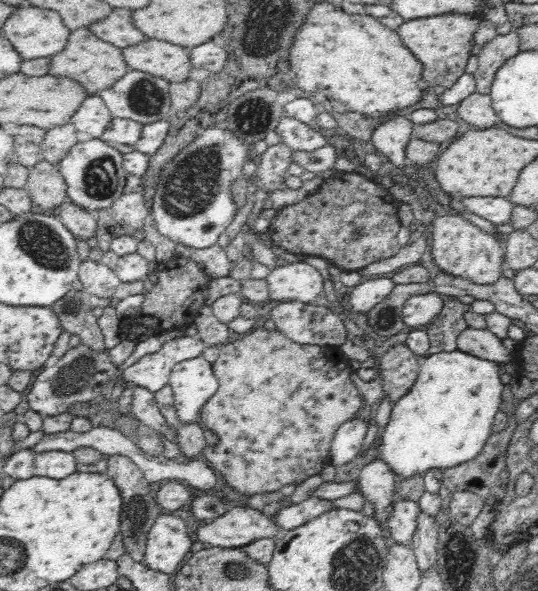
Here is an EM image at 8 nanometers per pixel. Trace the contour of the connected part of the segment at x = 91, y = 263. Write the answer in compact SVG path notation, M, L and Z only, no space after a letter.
M91 258L80 264L78 276L84 290L99 298L112 297L116 288L122 283L114 270L109 269L101 260Z

